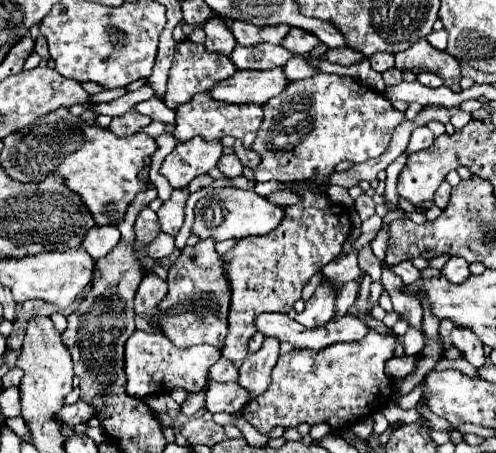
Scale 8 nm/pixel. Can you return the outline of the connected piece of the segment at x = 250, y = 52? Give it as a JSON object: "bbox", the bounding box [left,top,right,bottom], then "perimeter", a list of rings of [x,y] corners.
{"bbox":[230,44,292,70],"perimeter":[[[256,44],[256,46],[240,46],[230,54],[230,60],[240,70],[268,70],[276,66],[284,66],[292,58],[292,54],[284,46],[272,46],[272,44]]]}

